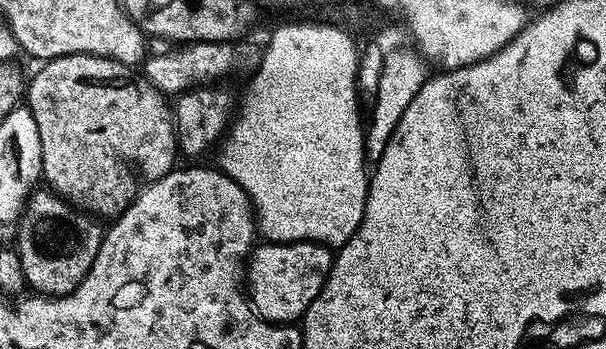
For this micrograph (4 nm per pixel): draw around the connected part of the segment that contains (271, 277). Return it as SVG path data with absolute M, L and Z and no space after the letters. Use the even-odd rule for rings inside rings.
M257 243L246 264L246 288L256 313L271 324L292 324L299 321L310 302L314 302L314 298L318 298L324 289L326 278L332 272L333 259L333 249L326 248L323 244Z

